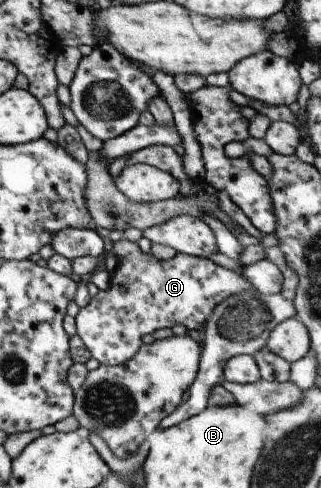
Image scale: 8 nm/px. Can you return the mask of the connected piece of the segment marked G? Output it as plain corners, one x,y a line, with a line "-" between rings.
122,239
109,244
108,247
119,261
119,268
112,275
111,289
100,291
92,299
92,303
89,303
88,307
81,308
76,315
78,335
91,351
92,357
102,366
128,363
129,359
133,359
144,346
143,337
159,329
172,328
175,325
183,325
186,331
199,329
201,325
206,325
212,318
213,311
216,311
217,305
229,298
229,295
241,294
241,291
257,293
242,275
219,267
208,258
178,253
174,259
159,260
151,252
145,253
139,245
129,239

